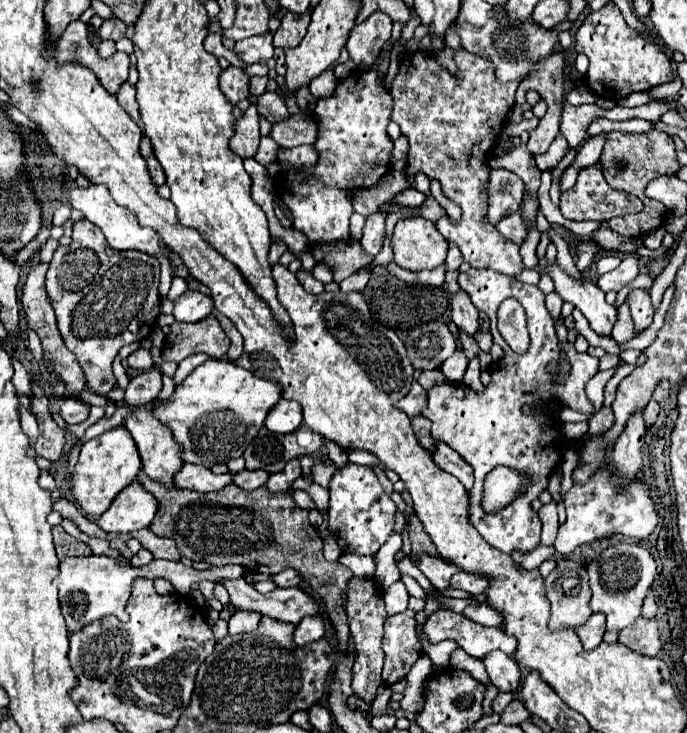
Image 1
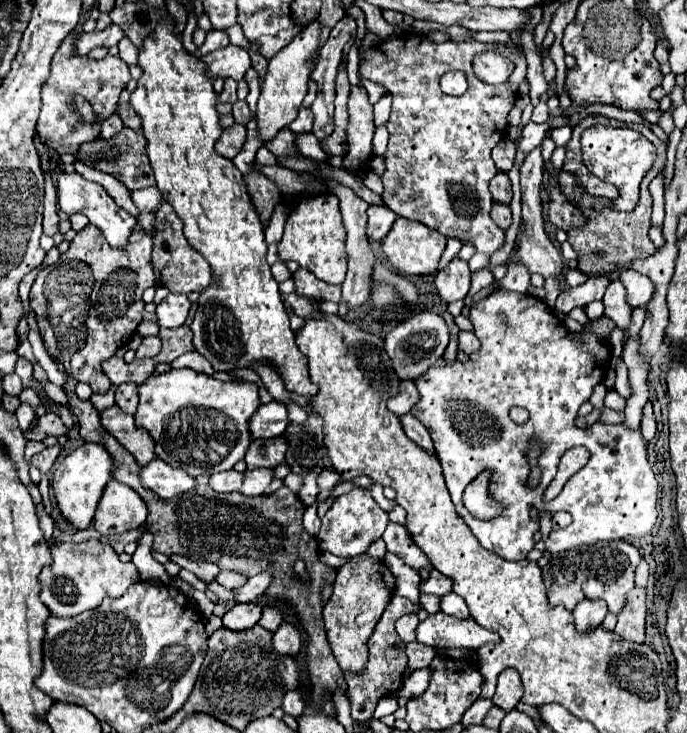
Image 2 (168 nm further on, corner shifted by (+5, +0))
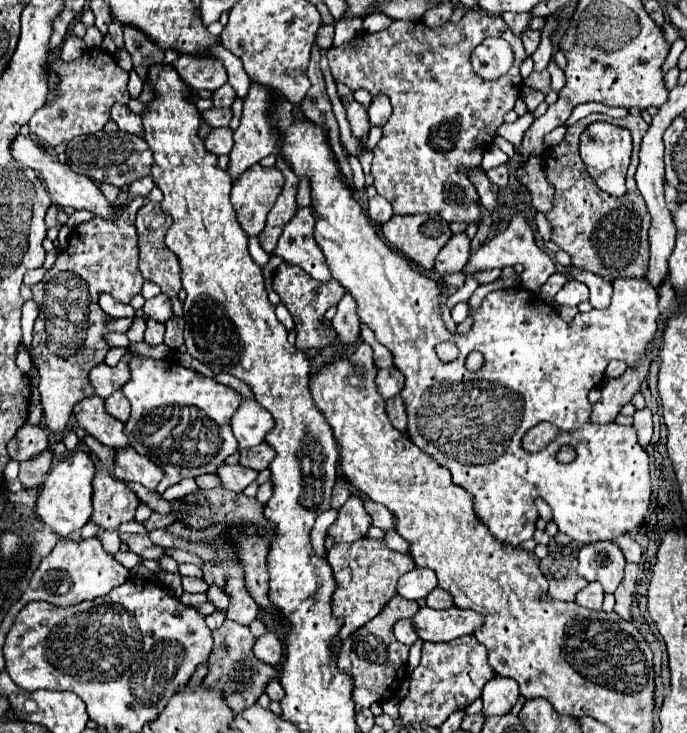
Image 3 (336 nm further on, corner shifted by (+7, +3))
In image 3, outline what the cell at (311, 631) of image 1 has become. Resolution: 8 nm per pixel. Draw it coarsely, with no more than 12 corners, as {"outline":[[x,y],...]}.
{"outline":[[275,633],[255,641],[259,661],[275,667],[283,657],[283,645]]}

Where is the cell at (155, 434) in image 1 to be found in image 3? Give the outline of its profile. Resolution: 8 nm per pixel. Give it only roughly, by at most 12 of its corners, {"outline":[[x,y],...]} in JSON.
{"outline":[[85,397],[73,407],[77,425],[107,447],[129,445],[123,423],[103,409],[103,399]]}

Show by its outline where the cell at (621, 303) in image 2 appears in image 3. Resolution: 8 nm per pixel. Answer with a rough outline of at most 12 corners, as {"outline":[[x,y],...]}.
{"outline":[[569,267],[567,275],[589,287],[595,309],[609,307],[613,287],[601,277]]}

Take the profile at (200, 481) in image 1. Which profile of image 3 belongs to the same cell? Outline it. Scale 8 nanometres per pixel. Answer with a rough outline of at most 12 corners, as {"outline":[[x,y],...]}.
{"outline":[[115,449],[115,479],[155,491],[163,471],[135,449]]}

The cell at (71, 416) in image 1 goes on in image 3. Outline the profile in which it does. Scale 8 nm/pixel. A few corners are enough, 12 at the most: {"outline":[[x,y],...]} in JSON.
{"outline":[[43,425],[21,427],[9,441],[7,453],[27,461],[47,449]]}

